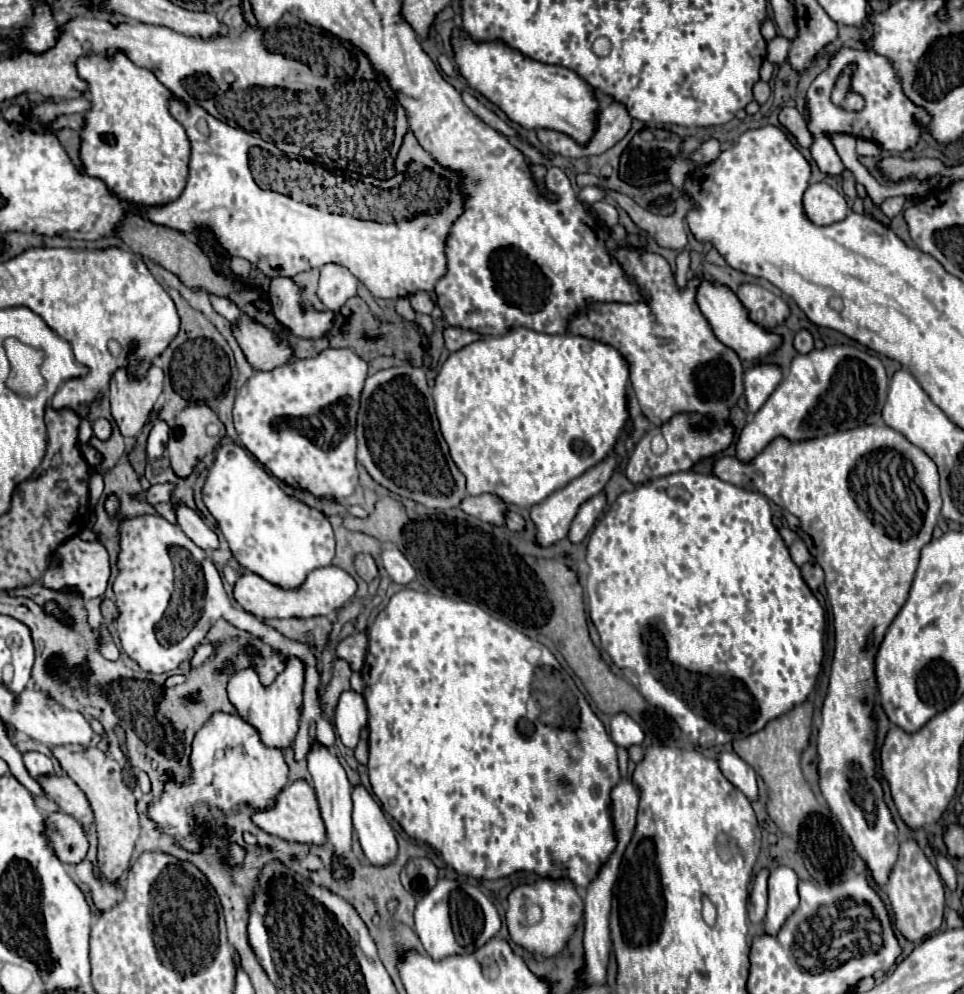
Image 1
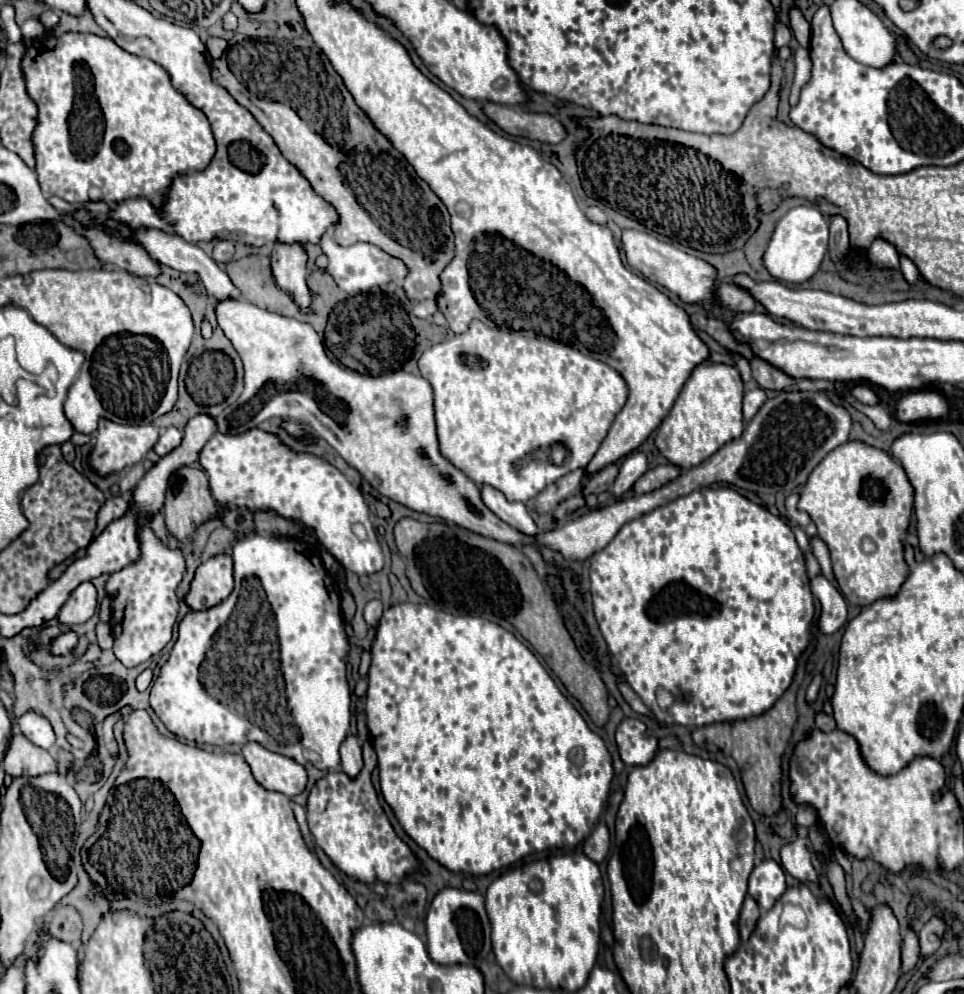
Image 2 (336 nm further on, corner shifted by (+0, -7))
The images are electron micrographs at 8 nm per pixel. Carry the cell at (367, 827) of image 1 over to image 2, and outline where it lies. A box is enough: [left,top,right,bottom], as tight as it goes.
[340,735,362,779]

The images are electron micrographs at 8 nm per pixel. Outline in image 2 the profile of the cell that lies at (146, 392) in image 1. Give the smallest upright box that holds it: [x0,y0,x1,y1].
[90,419,158,475]

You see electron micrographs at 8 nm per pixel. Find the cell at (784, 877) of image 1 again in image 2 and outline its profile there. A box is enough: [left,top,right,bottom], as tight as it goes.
[748,859,786,911]

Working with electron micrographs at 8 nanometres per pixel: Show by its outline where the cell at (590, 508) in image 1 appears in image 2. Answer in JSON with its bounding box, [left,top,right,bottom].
[612,451,648,499]

